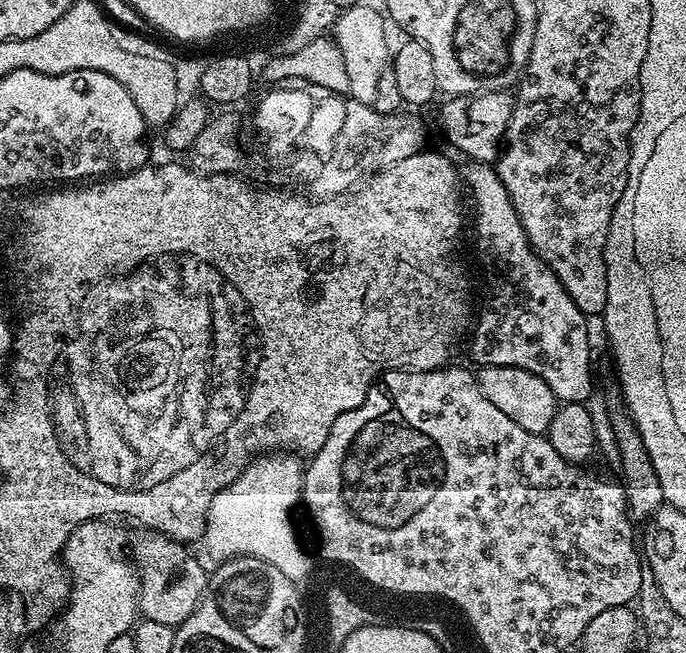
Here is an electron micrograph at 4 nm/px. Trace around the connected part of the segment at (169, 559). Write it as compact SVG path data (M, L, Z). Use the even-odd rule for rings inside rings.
M155 530L141 531L136 545L131 545L130 559L140 577L138 612L143 619L179 626L204 599L209 573L192 557L187 543L172 540Z

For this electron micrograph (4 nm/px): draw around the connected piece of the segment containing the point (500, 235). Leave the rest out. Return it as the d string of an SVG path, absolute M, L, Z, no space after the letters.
M472 162L467 166L469 168L468 172L466 168L466 188L467 191L468 188L472 191L472 200L476 203L476 256L485 264L484 288L488 291L484 296L484 305L480 308L480 317L476 320L476 329L472 332L472 356L480 366L518 366L522 370L530 370L530 374L538 374L538 378L542 378L542 382L546 382L546 386L550 386L550 390L554 390L557 401L583 404L594 392L591 368L592 344L588 341L589 317L585 316L582 310L578 310L578 306L574 306L574 298L570 298L570 294L566 294L566 286L562 286L562 282L558 282L554 270L550 270L543 258L532 249L530 238L518 218L518 210L514 210L514 202L510 200L510 194L506 192L502 178L498 178L495 167L488 162Z

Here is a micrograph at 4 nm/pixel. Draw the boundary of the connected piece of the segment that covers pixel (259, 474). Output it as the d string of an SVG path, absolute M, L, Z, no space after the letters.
M260 454L252 463L244 467L244 472L233 484L222 489L214 498L210 519L204 526L202 544L208 547L213 561L223 562L234 556L257 556L282 570L286 578L303 582L308 576L308 556L300 549L296 541L296 532L292 529L291 508L299 505L304 491L304 468L292 454Z

